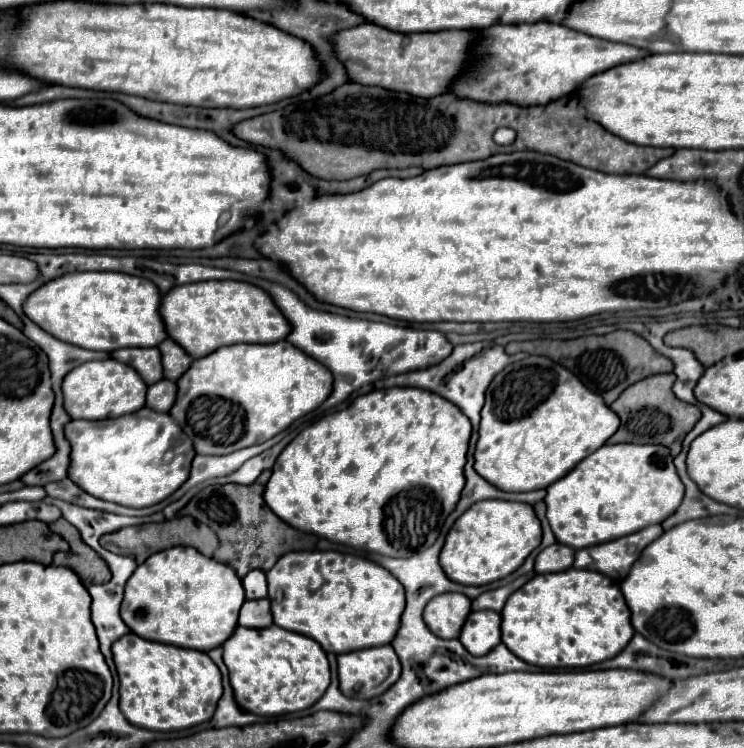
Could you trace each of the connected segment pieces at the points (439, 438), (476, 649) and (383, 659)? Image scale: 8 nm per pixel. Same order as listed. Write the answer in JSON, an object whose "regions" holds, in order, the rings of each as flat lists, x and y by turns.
{"regions":[[[387,388,357,396,345,410,323,416,279,454,265,486,265,504,289,526,331,542,391,558,409,558,437,540,465,486,463,466,471,422,457,406,421,388]],[[495,610,471,612,459,640,473,656,487,654,501,642,501,616]],[[389,644,339,654,337,662,339,662,339,690,347,698,357,698,357,700,371,700,375,696,381,696,389,686,397,682,401,674,401,662]]]}

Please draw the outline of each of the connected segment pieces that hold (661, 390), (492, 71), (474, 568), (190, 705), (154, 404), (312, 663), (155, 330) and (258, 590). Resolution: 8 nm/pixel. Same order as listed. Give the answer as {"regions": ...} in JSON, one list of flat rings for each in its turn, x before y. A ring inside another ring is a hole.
{"regions":[[[659,374,659,376,649,376,649,378,641,380,639,384,629,386,629,390,625,390,621,394,621,398,617,398,611,404,611,408,621,418,621,426,611,436,609,444,617,444,617,442,665,444,667,448,673,450,673,454,679,454,685,434,699,422,701,410,697,406,693,406,693,404,681,402,673,394,671,388,673,388,675,380,677,380,675,374]],[[549,22,493,26,481,34,483,40,475,46,475,58,481,60,475,60,471,70,461,74,451,90,451,94,479,102,513,102,519,106,547,104,553,98,573,92,595,74,651,54,637,46,601,40]],[[481,500,457,518,445,538,439,562,453,582,467,586,483,586,515,572,539,544,541,522,535,516,531,504,507,500]],[[129,632,113,644,113,660,121,682,121,712,147,730,171,732,207,722,223,694,219,668,199,650,151,642]],[[163,378,161,382,155,382,153,386,149,386,147,408,157,410,157,412,169,412,175,398,177,398,177,384]],[[277,624,259,630,237,626,233,636,223,644,223,662,229,668,237,704,259,716,281,716,305,710,329,686,329,660,321,646,313,638,289,632]],[[73,272,43,284,25,300,25,314,55,338,89,350,159,346,167,338,159,314,161,290,147,278,123,272]],[[251,570,243,578,243,586,245,586,247,600,267,598,267,578,265,578,265,572,263,570]]]}

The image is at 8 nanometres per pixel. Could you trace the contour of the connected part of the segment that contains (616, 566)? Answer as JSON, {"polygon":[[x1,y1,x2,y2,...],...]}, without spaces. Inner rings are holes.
{"polygon":[[659,524,647,526,639,532,633,532,629,536,603,542,597,546,581,548,575,552,575,568,583,570,597,570,615,582,623,582,629,574,631,564,641,556,643,548,649,546,653,540,657,540,663,534,663,528]]}

